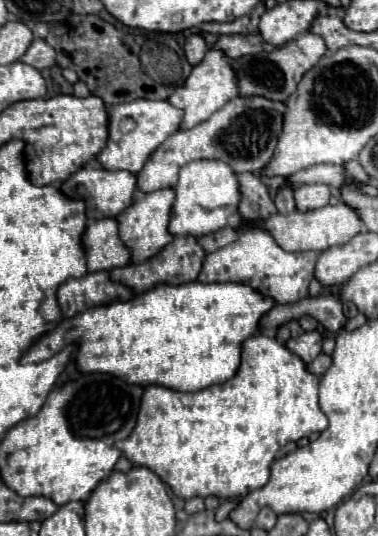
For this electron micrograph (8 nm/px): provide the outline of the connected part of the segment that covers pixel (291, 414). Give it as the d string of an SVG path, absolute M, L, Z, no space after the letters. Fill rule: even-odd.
M255 334L243 344L237 374L223 384L213 384L193 394L183 394L165 386L147 386L141 398L137 426L127 440L117 444L117 448L121 448L135 466L157 472L179 498L217 496L241 500L269 482L269 470L281 446L327 430L329 420L317 404L317 390L319 378L307 370L307 364L297 354L289 352L275 338Z

